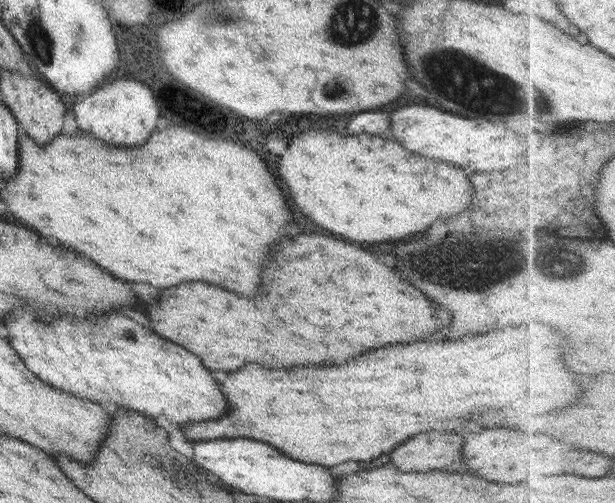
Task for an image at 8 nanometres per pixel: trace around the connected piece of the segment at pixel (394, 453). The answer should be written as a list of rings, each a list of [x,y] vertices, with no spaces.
[[[420,433],[410,441],[394,447],[390,451],[390,462],[402,471],[426,471],[426,469],[446,469],[458,471],[462,461],[464,439],[458,435],[458,451],[450,451],[452,439],[448,433]]]

